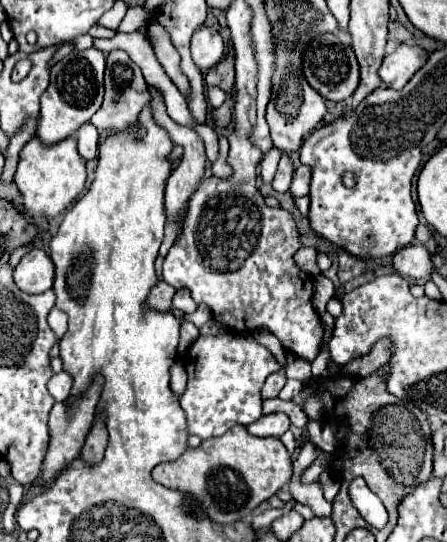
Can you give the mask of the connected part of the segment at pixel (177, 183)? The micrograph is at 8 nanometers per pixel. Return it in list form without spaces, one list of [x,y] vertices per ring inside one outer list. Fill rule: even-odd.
[[[151,88],[151,92],[153,92],[153,116],[155,116],[157,124],[163,126],[163,128],[169,132],[173,144],[179,144],[179,146],[185,148],[185,152],[183,152],[183,156],[181,156],[181,162],[179,162],[179,166],[173,170],[173,174],[169,176],[167,188],[165,188],[165,212],[167,212],[167,218],[169,218],[171,222],[177,222],[179,228],[183,228],[183,222],[185,222],[185,218],[187,218],[187,204],[189,204],[195,188],[199,186],[199,182],[203,180],[203,174],[205,174],[205,160],[207,160],[207,158],[205,158],[205,148],[203,148],[201,138],[195,136],[195,130],[185,128],[185,126],[179,126],[179,124],[175,124],[175,122],[167,116],[165,106],[163,106],[163,100],[161,100],[161,94],[159,94],[155,88]]]

